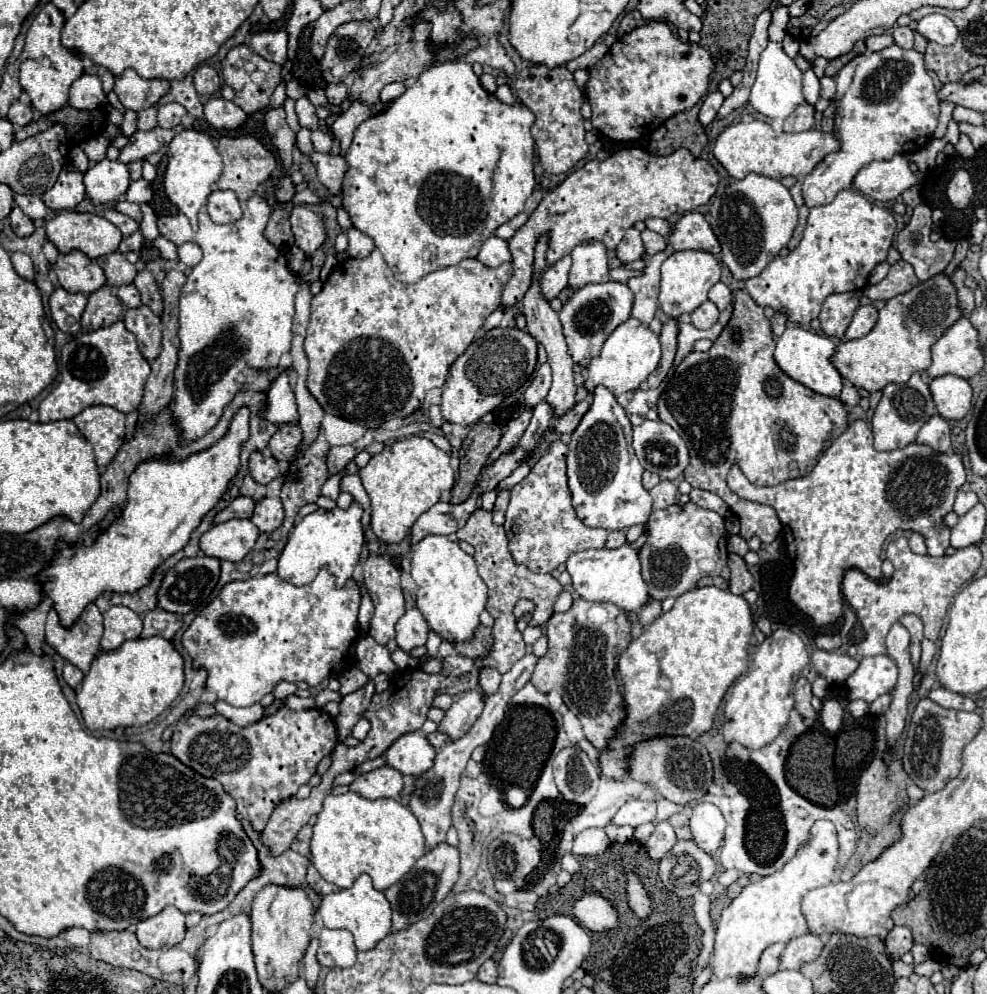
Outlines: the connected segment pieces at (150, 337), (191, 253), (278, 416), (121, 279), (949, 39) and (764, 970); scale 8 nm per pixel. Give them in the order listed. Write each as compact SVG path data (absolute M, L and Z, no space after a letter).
M140 305L136 309L128 309L124 313L122 321L124 321L126 329L136 335L142 355L152 363L156 359L156 355L160 353L160 339L162 339L160 317L154 315L150 307Z
M184 243L184 245L180 245L180 247L178 247L178 259L180 259L180 263L184 263L186 267L196 267L196 265L200 263L196 243Z
M282 373L266 391L268 393L268 409L262 413L272 423L294 423L298 421L298 405L294 393L288 385L288 375Z
M114 251L108 255L102 255L96 259L96 263L102 267L104 275L106 275L106 283L112 287L120 287L124 283L132 283L136 277L136 269L132 263L128 263L128 259Z
M926 15L918 21L916 31L926 39L940 45L952 45L958 37L956 25L944 15Z
M776 943L772 947L768 947L760 959L760 975L770 975L770 973L776 973L778 971L778 965L780 965L780 955L784 951L784 943Z

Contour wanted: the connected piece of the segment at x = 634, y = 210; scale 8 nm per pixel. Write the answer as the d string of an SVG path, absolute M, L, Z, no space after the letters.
M624 147L606 161L588 161L554 191L548 191L526 225L508 241L514 275L504 287L502 305L510 309L516 301L522 301L528 291L532 281L534 245L542 233L550 233L550 247L546 253L550 265L568 255L578 243L592 239L602 239L608 251L614 251L624 233L636 221L644 221L646 217L668 219L670 215L706 205L716 193L718 183L720 175L708 159L692 157L684 147L670 155L652 155L638 147Z

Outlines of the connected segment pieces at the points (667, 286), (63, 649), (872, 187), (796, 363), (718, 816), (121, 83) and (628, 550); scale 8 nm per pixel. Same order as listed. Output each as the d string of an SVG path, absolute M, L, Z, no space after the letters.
M696 249L672 253L662 263L662 281L660 281L660 307L668 317L680 317L692 313L704 301L708 301L708 291L714 283L720 281L720 261L714 253Z
M94 603L86 607L72 629L60 627L56 611L50 609L46 621L46 641L62 659L76 665L82 673L90 669L92 659L100 651L100 637L102 615Z
M896 153L888 161L872 161L862 167L852 185L876 201L892 201L908 187L920 183L920 175L908 169L908 155Z
M790 325L776 339L774 361L778 363L778 367L790 379L802 383L804 387L812 389L814 393L820 393L820 395L826 395L826 397L838 397L840 395L840 389L842 389L842 377L834 369L834 365L830 363L830 355L834 353L834 349L836 349L836 343L830 337L812 333L812 331L804 329L804 327L798 327L798 325Z
M696 803L692 817L690 817L690 831L694 843L706 851L708 855L714 855L722 841L724 841L724 817L720 809L712 803Z
M126 69L116 77L114 91L126 109L140 111L144 107L154 107L162 95L166 95L170 83L164 79L142 79L134 69Z
M622 545L618 549L586 549L572 553L566 561L566 569L572 577L574 589L586 601L610 601L624 611L638 611L644 603L648 603L648 585L640 573L638 551L630 545Z

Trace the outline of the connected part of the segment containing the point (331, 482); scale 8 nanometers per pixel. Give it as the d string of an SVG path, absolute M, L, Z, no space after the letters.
M336 473L336 475L332 475L332 477L322 485L320 495L330 497L330 499L338 499L338 493L340 493L340 477L342 477L342 475L344 475L344 473Z

